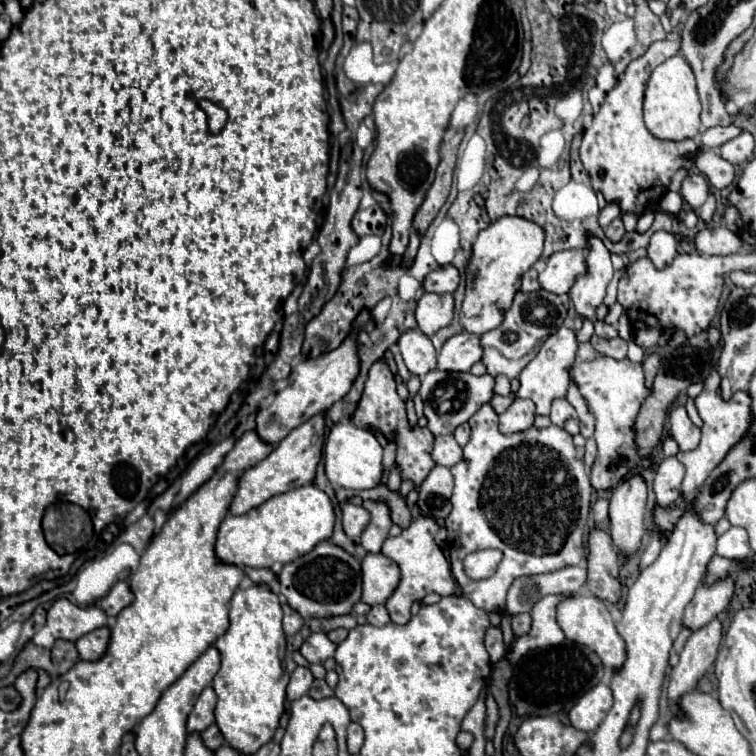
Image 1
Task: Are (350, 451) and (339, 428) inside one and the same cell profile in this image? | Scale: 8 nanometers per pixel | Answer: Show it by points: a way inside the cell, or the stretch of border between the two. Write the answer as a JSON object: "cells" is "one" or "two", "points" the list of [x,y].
{"cells":"one","points":[[348,440]]}

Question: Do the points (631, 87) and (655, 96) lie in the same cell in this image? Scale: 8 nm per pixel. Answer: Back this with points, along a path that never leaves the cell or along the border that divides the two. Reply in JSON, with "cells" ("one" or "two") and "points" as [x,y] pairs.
{"cells":"two","points":[[679,54],[666,59],[664,63],[658,65],[647,80],[643,94],[644,121],[650,133],[659,140],[681,141],[687,138],[698,139]]}

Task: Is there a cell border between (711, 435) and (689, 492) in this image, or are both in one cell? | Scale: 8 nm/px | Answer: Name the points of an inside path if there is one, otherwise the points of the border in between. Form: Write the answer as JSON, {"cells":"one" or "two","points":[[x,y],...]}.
{"cells":"one","points":[[703,448]]}

